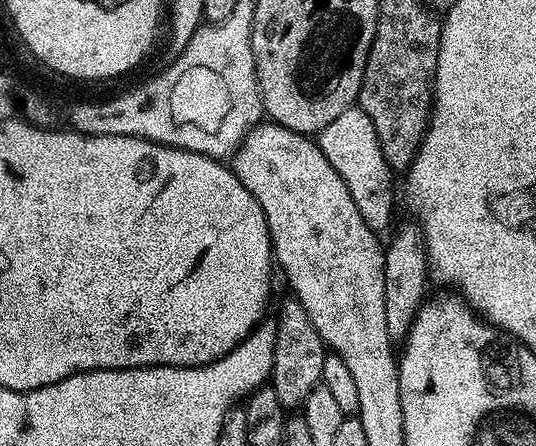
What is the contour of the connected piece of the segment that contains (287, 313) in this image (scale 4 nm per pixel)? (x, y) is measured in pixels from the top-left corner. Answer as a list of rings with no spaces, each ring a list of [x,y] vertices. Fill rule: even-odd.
[[[288,298],[279,308],[274,344],[274,364],[271,367],[269,385],[275,390],[280,404],[287,410],[302,405],[309,390],[315,388],[323,377],[324,358],[327,355],[326,344],[317,334],[313,322],[309,322],[309,314],[305,306],[294,298]]]

